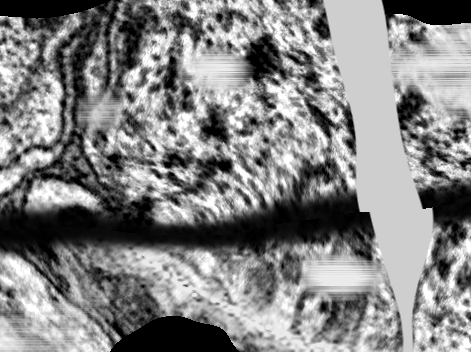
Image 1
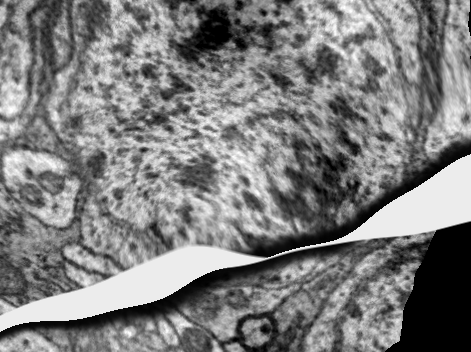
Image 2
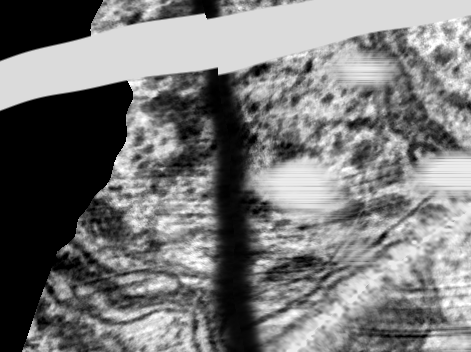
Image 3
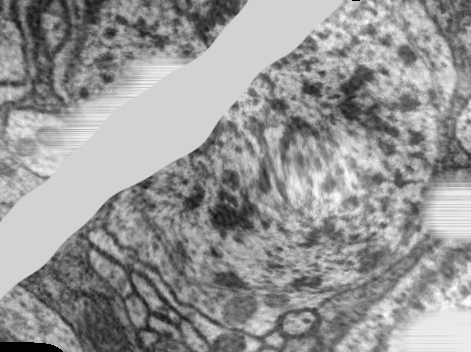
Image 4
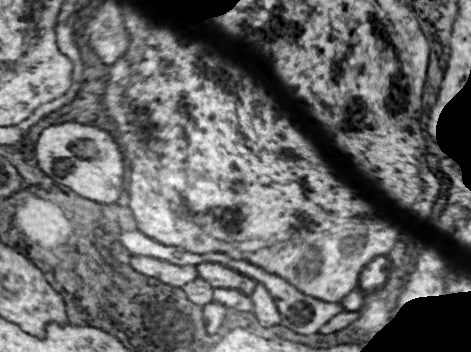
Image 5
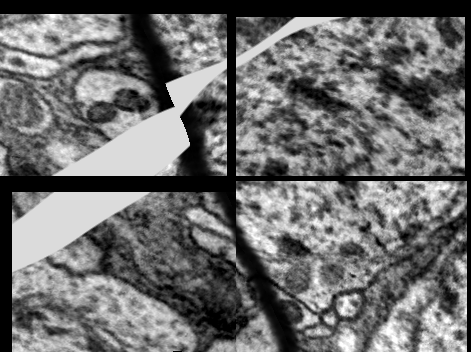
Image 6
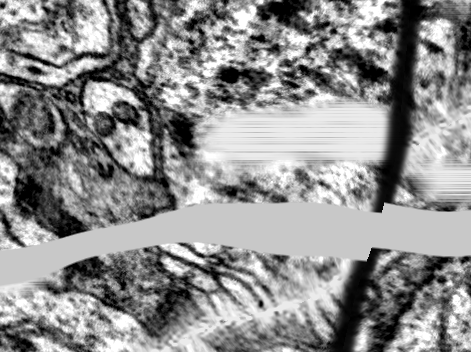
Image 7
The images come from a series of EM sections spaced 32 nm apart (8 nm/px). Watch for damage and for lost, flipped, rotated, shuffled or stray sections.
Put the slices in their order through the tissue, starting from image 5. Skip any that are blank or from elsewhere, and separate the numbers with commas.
5, 3, 6, 7, 4, 1, 2

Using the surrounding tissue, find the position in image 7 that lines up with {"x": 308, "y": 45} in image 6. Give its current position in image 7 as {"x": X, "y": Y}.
{"x": 345, "y": 5}

